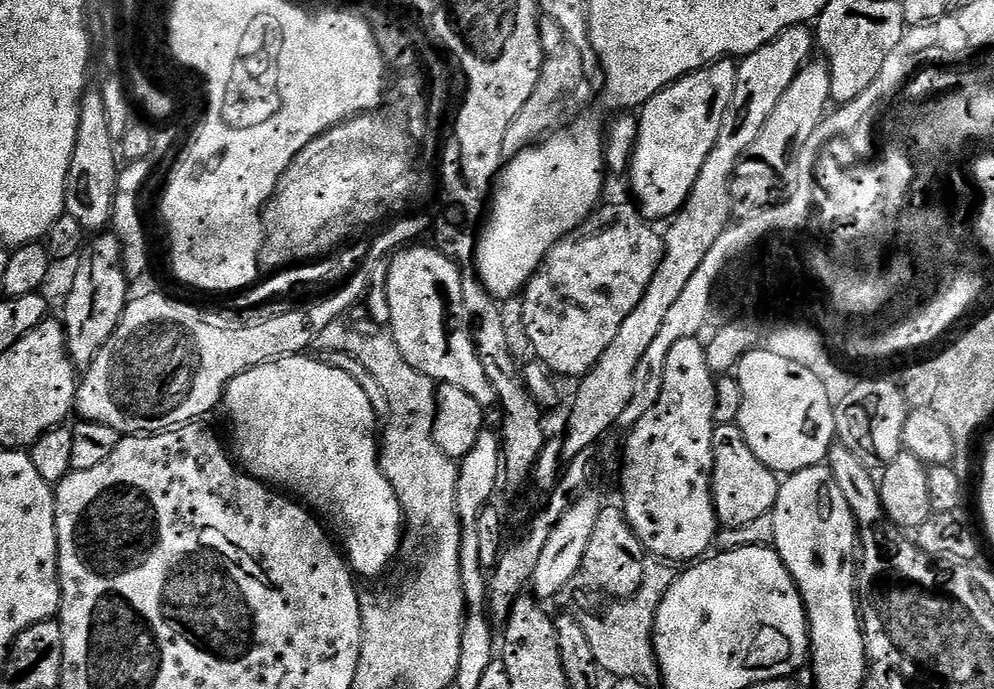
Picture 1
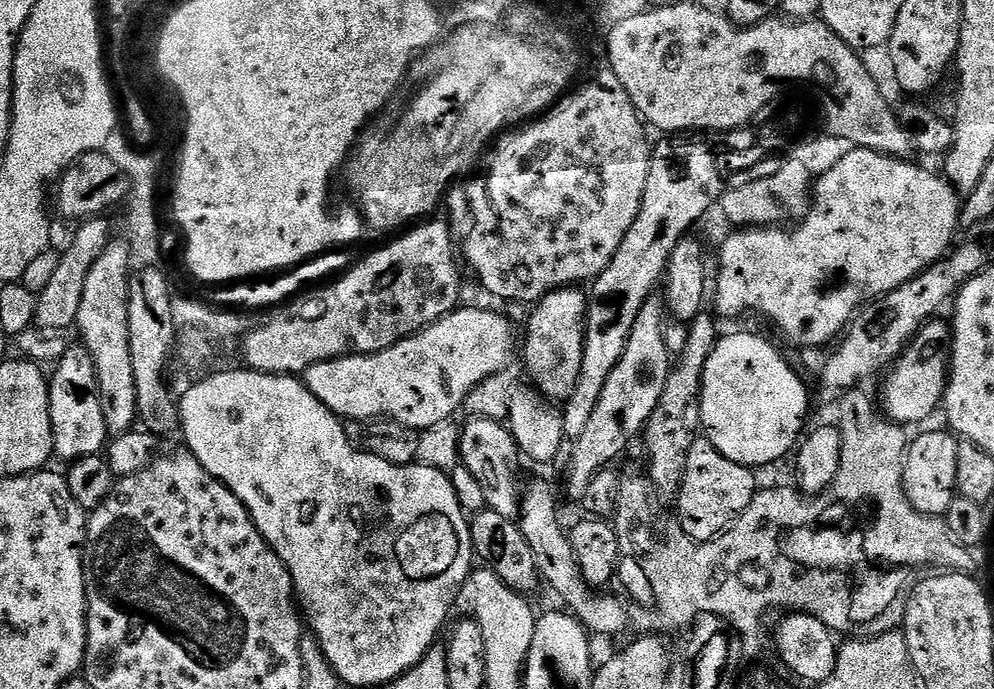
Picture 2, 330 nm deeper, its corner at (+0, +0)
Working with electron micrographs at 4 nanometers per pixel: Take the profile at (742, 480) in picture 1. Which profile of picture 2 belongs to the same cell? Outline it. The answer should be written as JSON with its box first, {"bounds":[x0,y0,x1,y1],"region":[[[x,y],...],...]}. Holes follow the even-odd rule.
{"bounds":[674,438,757,544],"region":[[[697,438],[690,446],[690,454],[686,454],[686,470],[674,501],[675,519],[682,531],[699,544],[728,531],[757,496],[756,475],[744,464],[730,462],[707,438]]]}

